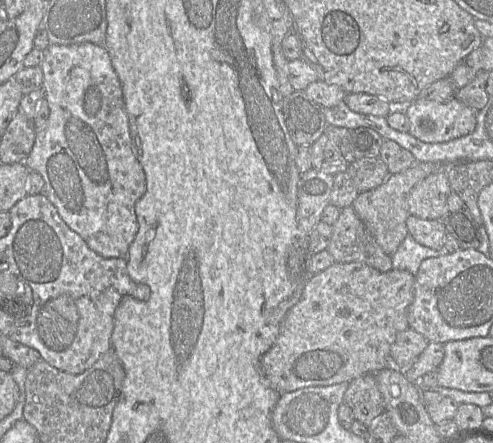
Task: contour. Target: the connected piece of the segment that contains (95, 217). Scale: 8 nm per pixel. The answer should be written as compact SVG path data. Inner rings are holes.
M91 42L50 44L45 49L45 58L40 66L49 117L45 126L36 132L33 147L24 164L31 172L42 176L42 194L92 251L103 258L125 258L138 230L135 204L145 193L146 179L133 151L123 92L109 52L104 44Z

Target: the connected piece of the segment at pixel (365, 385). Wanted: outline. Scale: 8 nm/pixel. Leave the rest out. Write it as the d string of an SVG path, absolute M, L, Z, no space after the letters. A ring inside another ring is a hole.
M365 374L349 382L343 403L349 406L355 420L372 425L384 412L383 396L374 374Z

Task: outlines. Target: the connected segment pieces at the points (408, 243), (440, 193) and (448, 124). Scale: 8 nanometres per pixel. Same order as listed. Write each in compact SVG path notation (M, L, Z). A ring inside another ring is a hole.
M408 233L401 242L396 252L391 256L392 268L406 270L415 275L420 263L427 258L436 257L444 254L443 248L434 250L417 243Z
M438 170L420 180L409 192L409 215L422 219L440 219L446 211L451 187L444 170Z
M455 97L445 101L415 99L403 107L409 121L409 133L427 143L440 143L474 131L477 110Z

